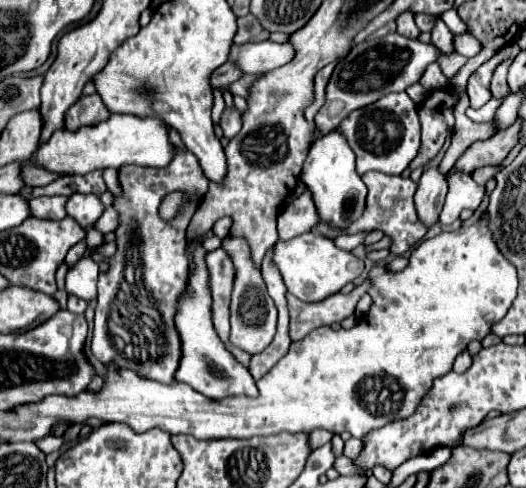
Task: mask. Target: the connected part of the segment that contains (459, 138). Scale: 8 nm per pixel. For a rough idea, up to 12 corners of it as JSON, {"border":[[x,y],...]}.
{"border":[[459,93],[451,146],[441,160],[449,172],[457,158],[477,140],[495,134],[495,120],[477,124],[465,116],[469,98]]}

